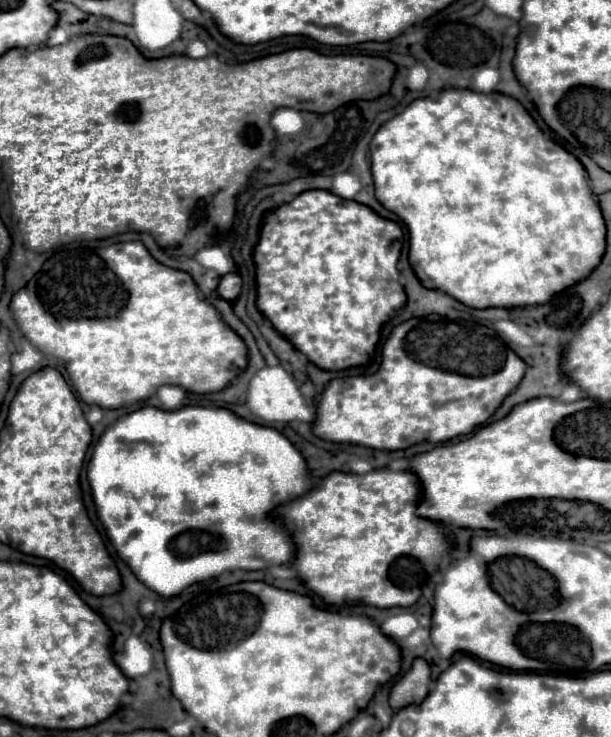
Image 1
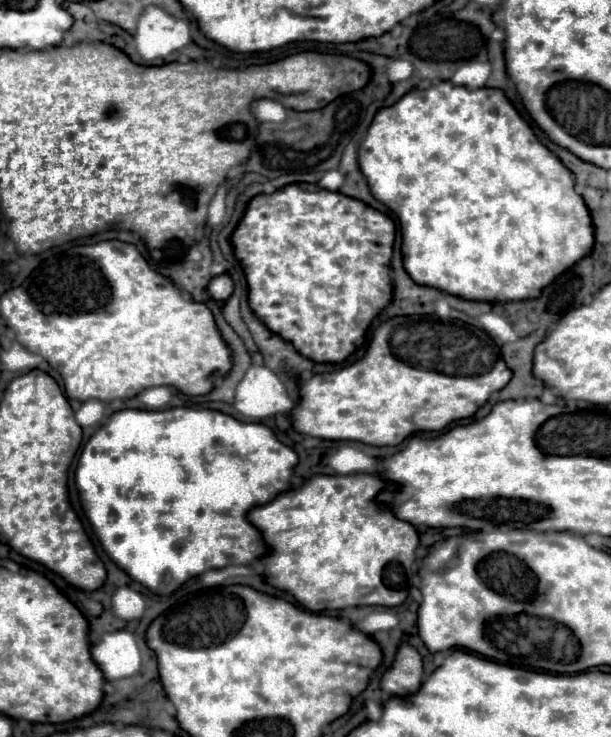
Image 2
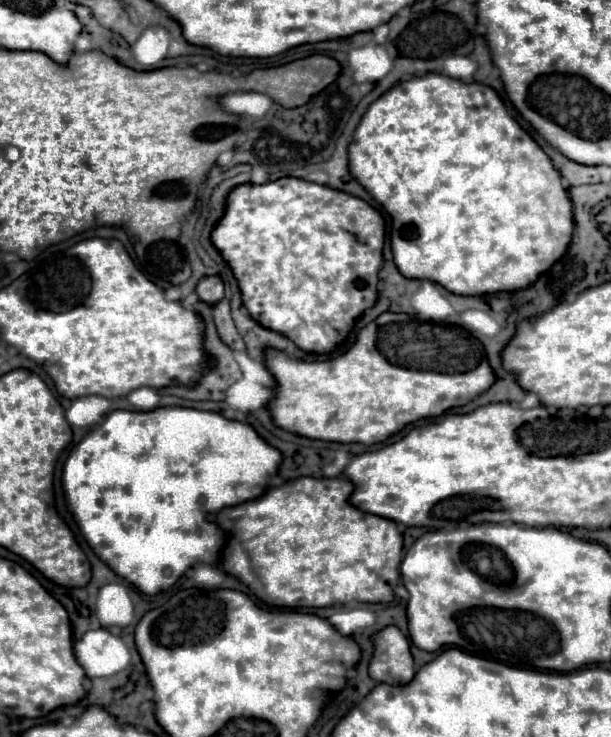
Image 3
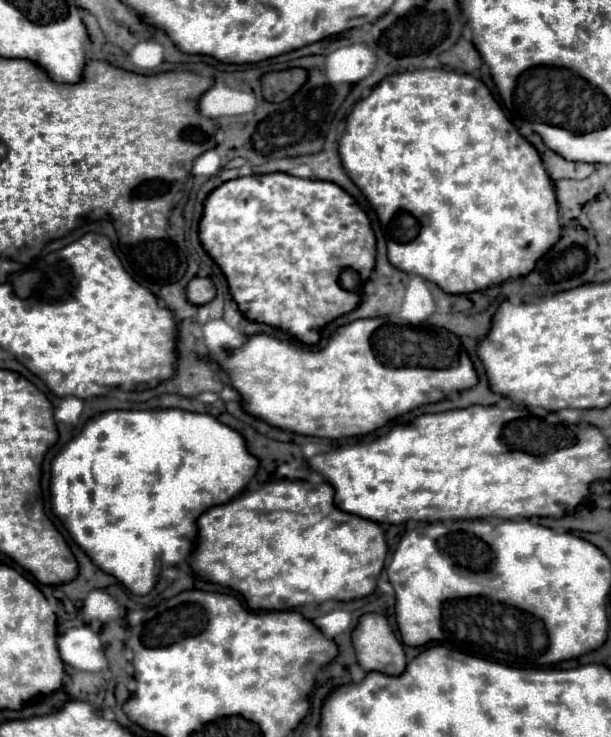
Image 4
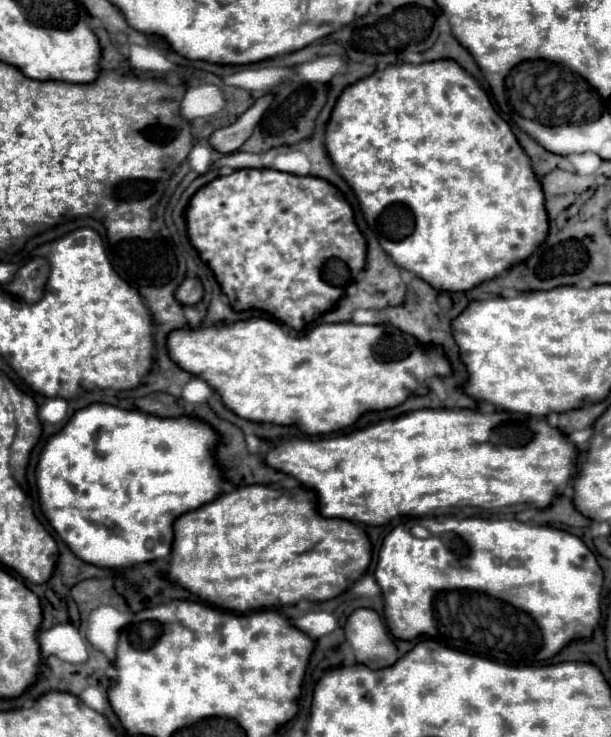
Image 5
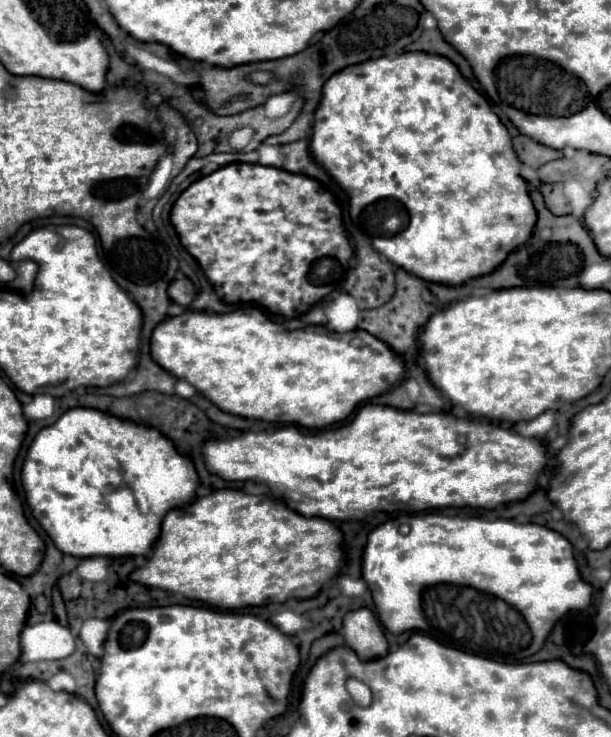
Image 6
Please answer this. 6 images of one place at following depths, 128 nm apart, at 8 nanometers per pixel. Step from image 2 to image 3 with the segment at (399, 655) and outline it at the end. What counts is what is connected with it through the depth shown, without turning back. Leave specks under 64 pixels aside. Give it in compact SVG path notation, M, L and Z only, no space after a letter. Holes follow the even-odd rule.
M386 626L372 636L374 654L368 664L368 674L376 682L392 686L408 684L416 670L406 636L396 626Z

